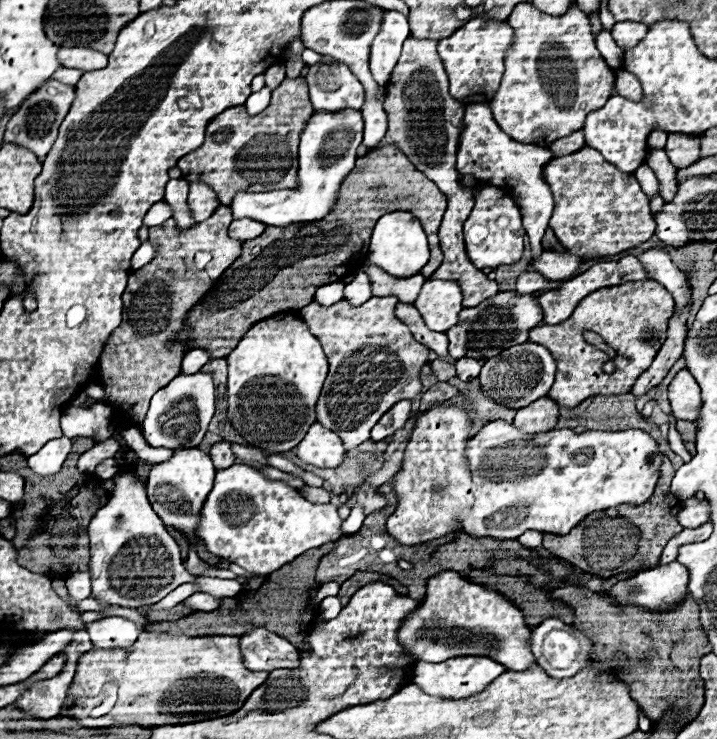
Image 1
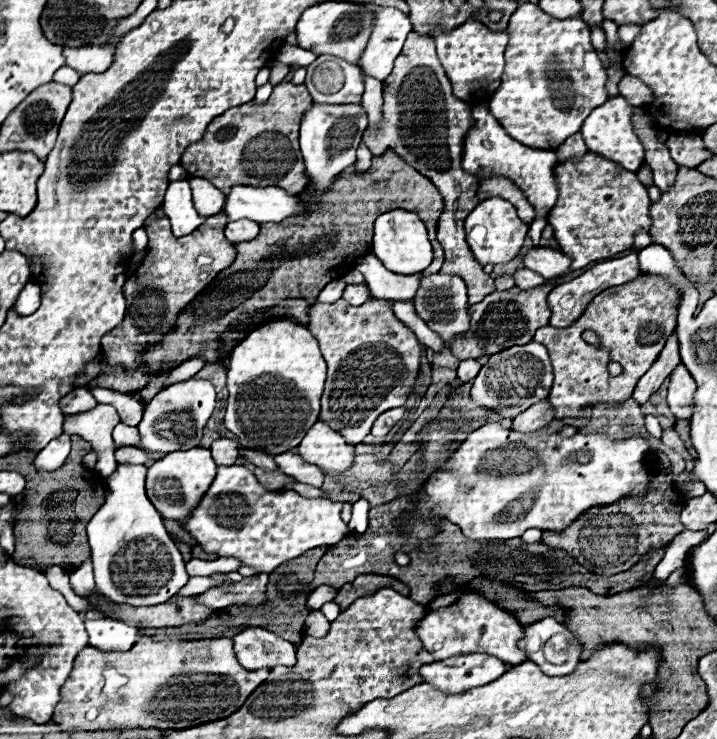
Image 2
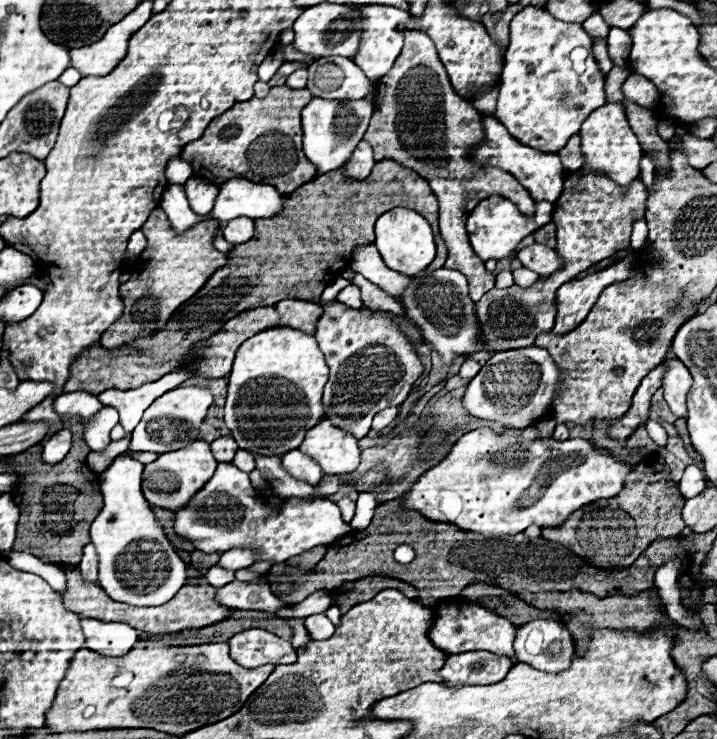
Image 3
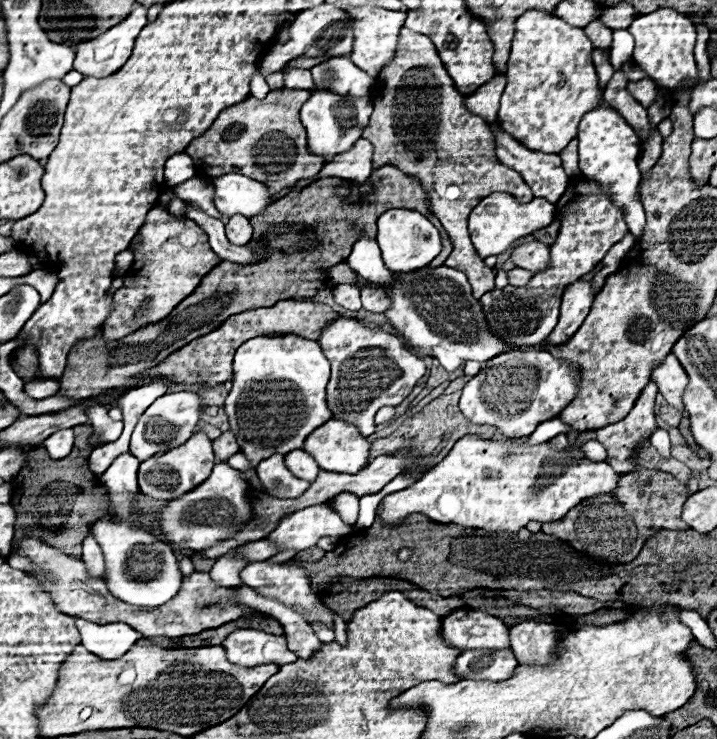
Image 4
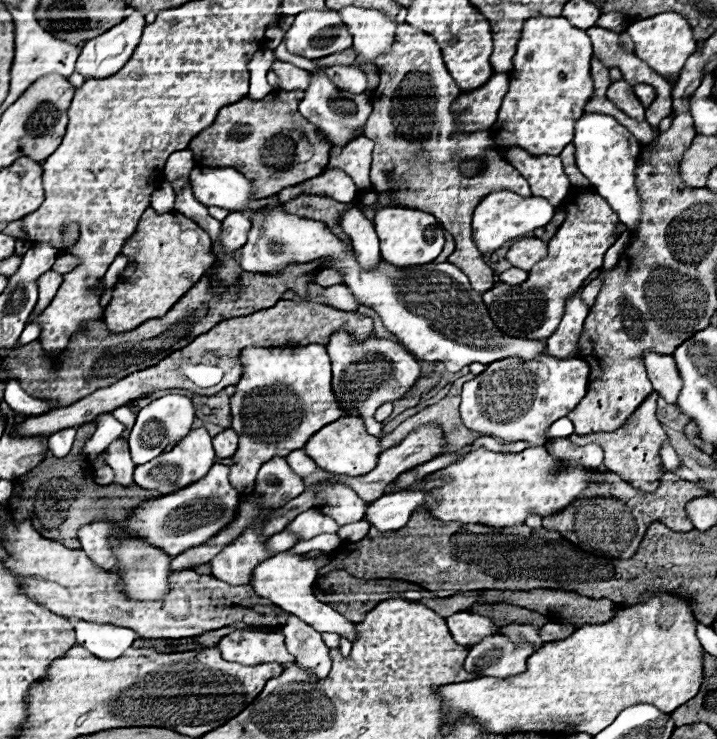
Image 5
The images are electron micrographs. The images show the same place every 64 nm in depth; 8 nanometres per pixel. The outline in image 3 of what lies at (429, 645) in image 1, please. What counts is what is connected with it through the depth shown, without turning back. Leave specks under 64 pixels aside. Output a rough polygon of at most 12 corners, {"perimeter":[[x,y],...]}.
{"perimeter":[[460,596],[434,608],[428,640],[446,654],[516,660],[518,626]]}

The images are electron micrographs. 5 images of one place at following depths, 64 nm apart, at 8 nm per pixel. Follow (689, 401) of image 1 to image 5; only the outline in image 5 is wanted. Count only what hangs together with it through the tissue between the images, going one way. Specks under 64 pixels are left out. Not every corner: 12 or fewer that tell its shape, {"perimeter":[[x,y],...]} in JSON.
{"perimeter":[[648,352],[654,390],[676,404],[682,380],[674,358]]}

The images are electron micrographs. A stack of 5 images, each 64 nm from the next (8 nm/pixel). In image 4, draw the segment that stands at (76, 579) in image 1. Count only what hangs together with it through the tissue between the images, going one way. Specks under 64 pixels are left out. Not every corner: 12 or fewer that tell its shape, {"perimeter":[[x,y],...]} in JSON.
{"perimeter":[[92,536],[84,540],[82,560],[90,576],[102,576],[104,556]]}

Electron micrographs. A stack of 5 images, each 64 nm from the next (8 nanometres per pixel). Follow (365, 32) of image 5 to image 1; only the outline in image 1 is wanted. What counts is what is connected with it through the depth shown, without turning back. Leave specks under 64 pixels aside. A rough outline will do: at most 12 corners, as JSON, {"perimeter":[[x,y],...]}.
{"perimeter":[[384,14],[370,50],[370,72],[380,86],[390,80],[408,36],[408,18]]}

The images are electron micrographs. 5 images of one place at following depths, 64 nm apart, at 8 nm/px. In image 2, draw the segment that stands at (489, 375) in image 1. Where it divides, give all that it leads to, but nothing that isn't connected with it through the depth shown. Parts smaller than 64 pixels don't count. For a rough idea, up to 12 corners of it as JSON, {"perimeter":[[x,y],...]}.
{"perimeter":[[512,346],[472,380],[476,406],[504,418],[550,394],[548,350]]}

